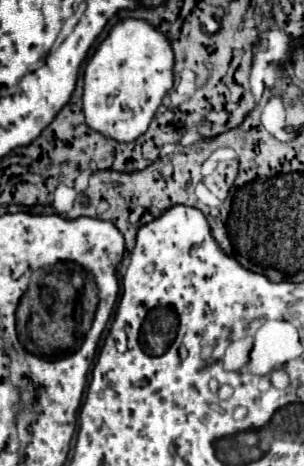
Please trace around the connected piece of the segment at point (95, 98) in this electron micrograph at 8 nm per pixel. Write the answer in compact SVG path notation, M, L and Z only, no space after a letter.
M144 19L118 21L84 69L84 115L88 127L120 143L138 139L172 87L172 69L174 51L166 35Z

